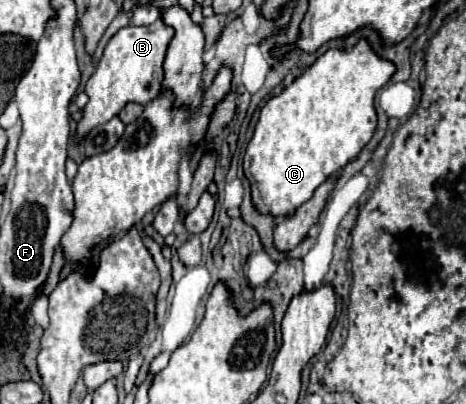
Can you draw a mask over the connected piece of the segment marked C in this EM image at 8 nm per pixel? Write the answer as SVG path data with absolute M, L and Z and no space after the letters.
M362 39L352 51L328 49L314 61L312 67L296 77L290 87L286 87L278 97L270 99L260 111L254 137L246 147L242 163L244 175L250 181L254 209L272 217L292 217L294 211L312 197L318 185L322 185L332 173L340 173L346 163L356 161L376 129L374 95L390 81L392 75L394 65L386 59L380 59Z

